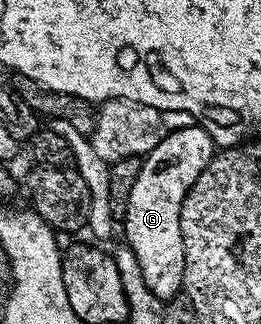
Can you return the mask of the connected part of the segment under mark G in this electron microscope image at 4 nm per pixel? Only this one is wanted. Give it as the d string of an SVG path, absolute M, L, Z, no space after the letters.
M196 125L164 134L160 143L143 159L143 168L137 177L137 185L133 185L127 206L125 243L137 257L137 265L141 265L141 277L145 277L145 285L153 289L158 299L166 301L182 292L185 249L179 220L181 205L193 181L197 181L216 150L211 134Z

